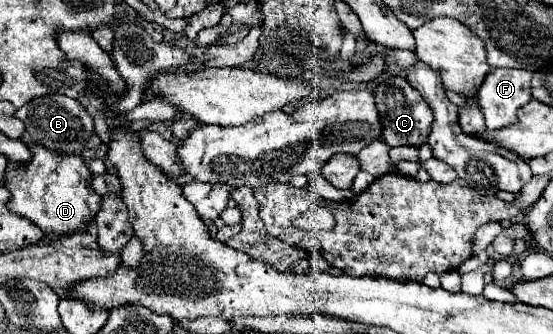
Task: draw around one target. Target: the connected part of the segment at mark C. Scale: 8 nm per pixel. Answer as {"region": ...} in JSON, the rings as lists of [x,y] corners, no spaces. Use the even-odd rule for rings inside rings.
{"region":[[[388,77],[384,83],[378,85],[376,89],[376,107],[382,117],[382,141],[388,147],[398,147],[398,145],[412,145],[420,147],[428,143],[428,135],[432,129],[432,109],[428,103],[422,99],[422,95],[410,87],[410,83],[402,77]]]}

